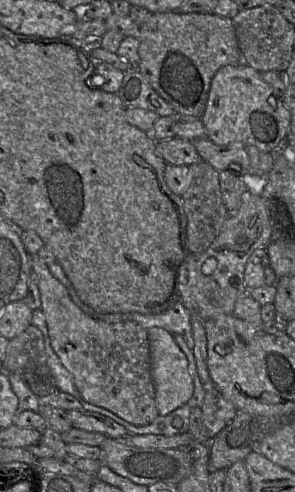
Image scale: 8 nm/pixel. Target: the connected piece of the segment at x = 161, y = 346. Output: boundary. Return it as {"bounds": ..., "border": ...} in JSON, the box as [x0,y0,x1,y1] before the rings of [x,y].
{"bounds":[147,327,194,416],"border":[[[159,327],[147,330],[150,348],[150,371],[155,388],[156,407],[159,415],[165,416],[188,403],[194,392],[193,379],[188,371],[188,360],[175,342],[173,335]]]}

